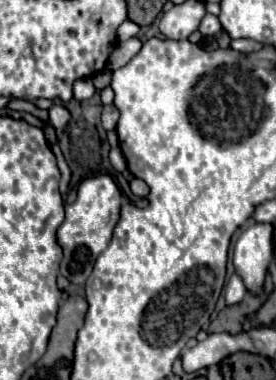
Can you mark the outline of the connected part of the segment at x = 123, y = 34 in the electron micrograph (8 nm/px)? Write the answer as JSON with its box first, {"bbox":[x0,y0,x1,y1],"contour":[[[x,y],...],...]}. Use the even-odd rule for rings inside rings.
{"bbox":[117,20,139,40],"contour":[[[125,20],[125,22],[119,26],[119,30],[117,30],[117,38],[119,38],[119,40],[129,40],[129,38],[133,38],[137,32],[139,32],[139,26],[137,26],[135,22],[131,22],[131,20]]]}

